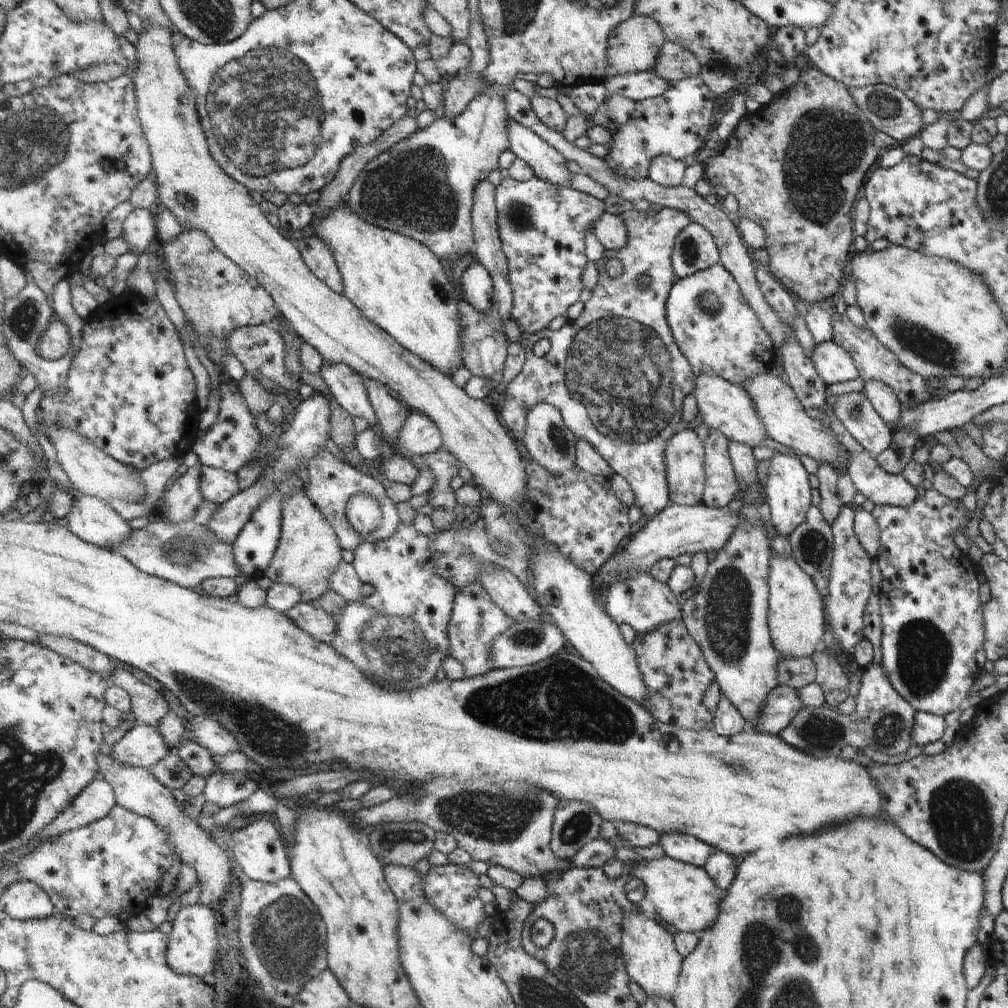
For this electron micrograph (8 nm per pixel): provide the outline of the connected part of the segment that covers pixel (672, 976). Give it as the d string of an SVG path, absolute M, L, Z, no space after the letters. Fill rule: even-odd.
M641 912L632 913L624 918L620 946L630 978L640 984L650 997L672 1000L684 962L684 956L676 949L674 936L654 919L645 918Z

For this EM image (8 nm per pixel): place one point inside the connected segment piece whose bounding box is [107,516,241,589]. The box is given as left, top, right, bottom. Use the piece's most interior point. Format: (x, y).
(186, 553)

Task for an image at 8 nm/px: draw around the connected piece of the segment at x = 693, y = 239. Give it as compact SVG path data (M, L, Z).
M693 223L676 238L672 254L676 278L684 279L719 262L719 248L705 227Z

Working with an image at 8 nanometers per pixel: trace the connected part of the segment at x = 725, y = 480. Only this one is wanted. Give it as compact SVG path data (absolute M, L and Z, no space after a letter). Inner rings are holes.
M707 429L708 435L702 440L705 449L705 488L701 503L708 507L725 508L740 485L728 454L728 438L718 430Z

